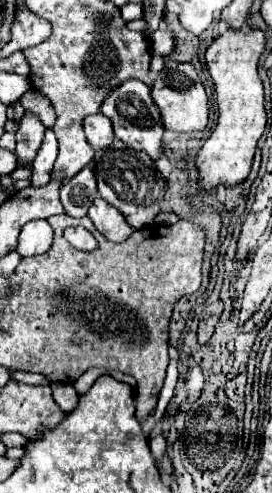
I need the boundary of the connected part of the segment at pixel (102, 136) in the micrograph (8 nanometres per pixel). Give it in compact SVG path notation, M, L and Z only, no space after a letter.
M95 113L95 115L87 115L85 121L83 121L83 129L85 129L85 135L87 135L87 141L89 145L99 151L103 147L109 147L115 139L113 135L113 127L109 123L109 119L101 113Z

